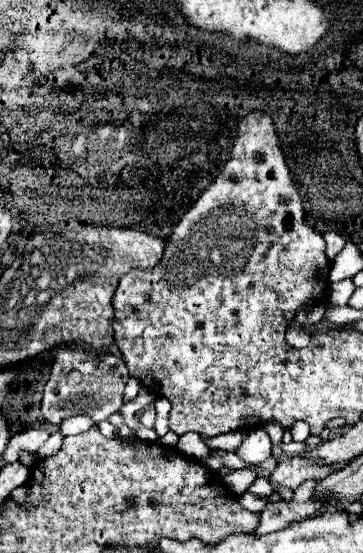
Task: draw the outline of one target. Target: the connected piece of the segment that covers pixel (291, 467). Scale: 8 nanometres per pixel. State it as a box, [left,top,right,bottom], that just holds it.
[269,456,333,490]

